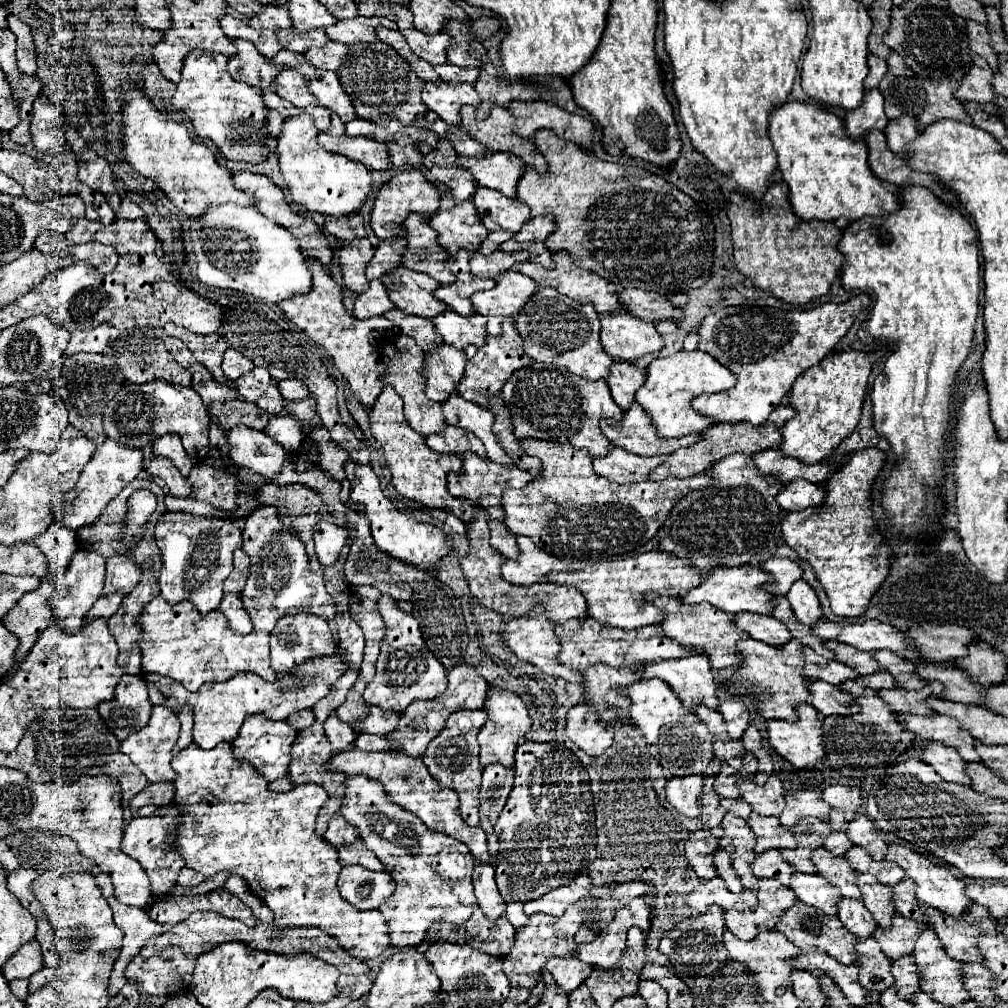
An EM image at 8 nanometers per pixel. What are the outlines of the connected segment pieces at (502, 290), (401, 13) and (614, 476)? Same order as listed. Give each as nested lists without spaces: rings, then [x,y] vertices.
[[[510,271],[510,273],[502,273],[494,289],[474,293],[472,305],[476,313],[488,319],[516,317],[518,311],[530,301],[530,297],[536,291],[538,291],[538,285],[530,281],[530,277],[518,271]]]
[[[394,7],[394,13],[398,15],[400,33],[406,37],[410,49],[430,65],[442,65],[446,63],[446,49],[452,45],[452,37],[448,33],[436,33],[434,37],[422,33],[413,24],[413,15],[407,7]]]
[[[612,447],[606,457],[594,459],[594,471],[618,485],[640,483],[640,481],[646,481],[650,471],[654,471],[666,459],[668,455],[642,457],[642,455],[628,453],[622,447]]]

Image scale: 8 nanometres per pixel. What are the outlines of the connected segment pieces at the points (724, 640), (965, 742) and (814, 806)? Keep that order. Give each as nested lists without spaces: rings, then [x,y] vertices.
[[[674,597],[668,599],[668,601],[658,599],[656,605],[666,611],[666,621],[662,623],[662,627],[666,629],[668,637],[676,639],[684,647],[704,647],[710,666],[714,669],[738,665],[739,657],[736,651],[736,643],[739,640],[747,639],[748,635],[736,627],[734,615],[730,615],[730,613],[726,613],[722,609],[714,609],[714,605],[708,605],[708,603],[686,605],[686,603],[680,603]]]
[[[900,715],[902,725],[908,727],[924,741],[940,741],[946,743],[962,753],[966,761],[982,761],[974,749],[974,737],[960,727],[954,717],[934,715],[934,717],[920,717],[920,715]]]
[[[818,789],[789,790],[786,793],[786,809],[780,817],[784,827],[798,825],[804,817],[818,817],[822,821],[830,819],[832,807],[822,801],[822,791]]]

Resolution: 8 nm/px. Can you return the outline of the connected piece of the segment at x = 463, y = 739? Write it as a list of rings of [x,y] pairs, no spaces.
[[[460,711],[460,713],[452,713],[446,729],[434,737],[430,741],[430,745],[426,747],[422,761],[428,767],[432,779],[436,779],[440,785],[454,789],[460,797],[460,817],[468,823],[468,825],[478,825],[478,793],[480,793],[480,773],[482,773],[482,765],[478,761],[478,731],[486,721],[486,713],[480,711]]]

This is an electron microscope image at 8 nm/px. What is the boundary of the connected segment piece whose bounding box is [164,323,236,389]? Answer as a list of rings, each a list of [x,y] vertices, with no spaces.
[[[166,323],[164,325],[164,331],[166,335],[172,335],[172,337],[178,337],[184,341],[184,345],[192,351],[194,359],[198,363],[202,363],[216,379],[216,383],[220,385],[226,385],[230,389],[236,389],[234,381],[226,379],[222,369],[220,369],[220,363],[222,363],[222,355],[224,351],[228,349],[228,343],[220,337],[220,335],[208,335],[208,337],[198,337],[196,333],[186,333],[186,329],[174,325],[174,323]]]

